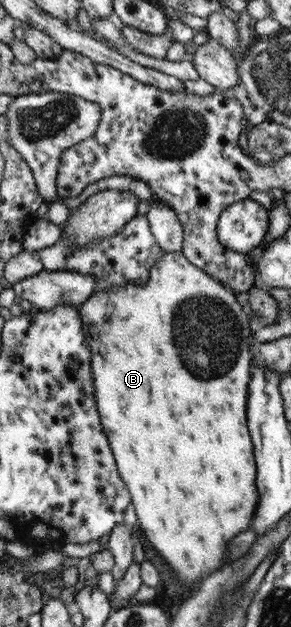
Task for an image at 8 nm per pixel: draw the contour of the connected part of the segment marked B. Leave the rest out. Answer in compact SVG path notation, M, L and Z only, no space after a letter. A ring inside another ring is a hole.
M164 251L163 257L150 268L149 277L145 282L127 286L111 287L93 293L90 299L80 305L79 314L83 323L86 345L90 351L90 365L94 377L95 399L99 412L101 429L108 437L116 464L129 490L137 521L149 543L163 557L169 568L181 585L195 585L210 572L221 569L225 558L228 557L228 543L242 531L249 529L258 506L258 491L255 485L255 457L253 443L247 429L247 396L248 383L251 379L251 346L253 344L253 327L249 315L239 304L235 293L226 291L227 286L219 283L203 269L189 263L181 251Z

